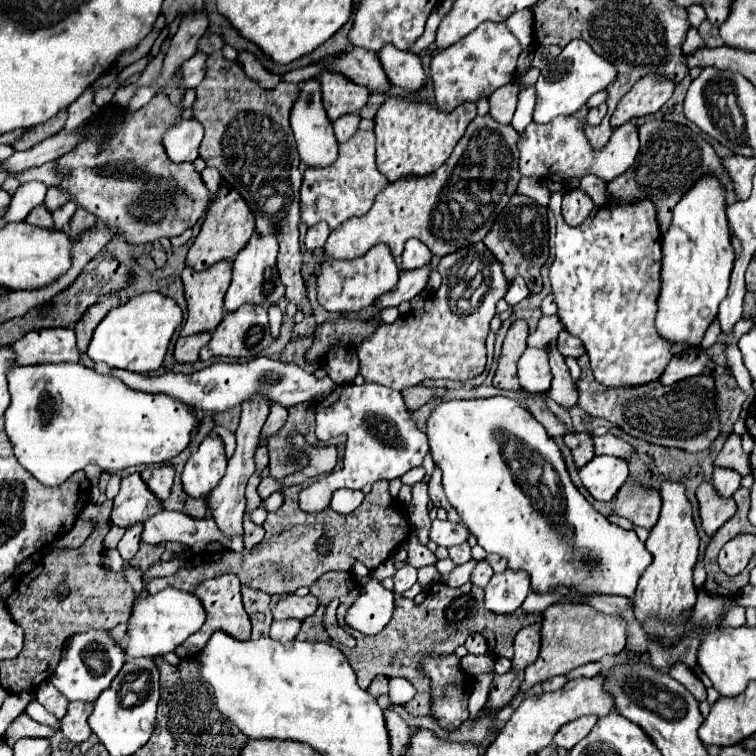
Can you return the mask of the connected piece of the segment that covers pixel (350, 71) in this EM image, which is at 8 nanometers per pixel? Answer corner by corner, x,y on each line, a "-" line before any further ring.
354,48
350,54
332,60
330,70
338,70
352,82
366,86
372,92
388,92
390,88
390,82
386,78
386,72
382,70
378,56
364,48

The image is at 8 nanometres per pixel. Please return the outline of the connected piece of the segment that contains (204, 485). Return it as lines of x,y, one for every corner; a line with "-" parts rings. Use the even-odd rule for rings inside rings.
206,436
182,470
184,492
192,498
206,498
226,470
224,444
218,436

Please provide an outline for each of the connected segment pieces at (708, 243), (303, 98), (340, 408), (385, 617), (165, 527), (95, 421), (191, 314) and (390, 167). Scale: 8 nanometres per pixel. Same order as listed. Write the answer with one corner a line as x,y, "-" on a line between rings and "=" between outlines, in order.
716,178
702,180
692,192
684,194
674,208
672,228
662,240
662,288
654,324
658,334
670,344
698,348
728,292
730,272
734,268
734,248
730,244
728,218
724,212
724,186
=
318,78
312,80
304,80
298,84
298,98
296,104
290,110
290,126
298,144
298,154
302,158
302,162
306,162
306,166
324,166
324,164
332,164
332,160
336,160
338,156
338,142
334,138
334,130
332,130
332,122
328,120
324,106
322,106
322,96
320,96
320,82
=
340,384
330,396
316,404
316,438
326,442
342,434
346,436
342,470
334,470
326,478
308,484
298,496
300,510
308,514
328,508
332,492
340,488
362,490
366,484
378,480
402,478
408,470
422,466
422,460
428,454
428,438
412,422
400,392
380,384
=
370,580
362,586
360,596
346,612
346,626
352,630
376,636
392,618
394,594
386,590
380,580
=
162,510
150,516
142,526
144,528
140,534
140,542
144,544
176,540
180,544
186,544
192,552
202,552
210,542
220,542
227,550
241,552
245,549
240,536
225,536
216,528
212,518
190,520
190,516
184,516
180,512
=
64,362
64,364
36,364
36,366
14,366
12,372
8,374
8,388
10,388
10,406
4,414
6,420
6,434
14,446
14,456
16,460
44,486
60,486
66,478
70,478
74,472
84,470
88,464
96,464
102,468
102,472
108,474
116,474
120,470
126,470
130,466
138,466
138,464
164,464
170,462
174,456
178,456
188,444
190,444
190,436
196,432
200,418
196,416
196,408
182,404
180,400
172,400
172,396
166,394
146,394
146,392
138,392
128,388
122,380
114,378
110,372
96,372
92,368
86,368
78,362
=
220,262
214,264
214,268
208,268
204,272
192,272
192,268
182,270
182,282
184,282
184,296
188,302
188,318
186,324
180,330
180,336
192,336
200,332
214,332
214,328
220,324
224,316
224,294
230,286
230,274
232,274
232,264
230,262
=
388,98
374,118
376,132
376,166
394,184
408,176
428,176
438,170
454,150
454,144
464,136
468,122
476,116
476,104
468,102
450,114
440,114
436,106
424,102
406,102

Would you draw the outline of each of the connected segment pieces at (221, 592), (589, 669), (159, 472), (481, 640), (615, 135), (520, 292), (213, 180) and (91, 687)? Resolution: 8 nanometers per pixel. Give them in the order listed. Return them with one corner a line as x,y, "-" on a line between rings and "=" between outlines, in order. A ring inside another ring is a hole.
224,574
224,576
218,576
218,578
212,578
212,580
204,580
196,590
194,590
194,596
202,602
208,618
204,622
204,626
192,634
184,644
180,644
174,652
178,658
194,658
196,654
200,654
204,650
204,646
208,644
210,636
216,632
216,630
222,630
226,632
228,636
236,638
236,640
250,640
250,620
248,620
248,614
242,606
242,596
240,596
240,580
236,580
236,576
232,574
=
590,662
590,664
586,664
586,666
580,666
580,668
572,670
572,672
568,672
566,678
568,678
568,682
570,682
570,680
574,680
574,678
578,678
578,676
598,676
600,670
602,670
602,664
600,664
600,662
=
162,466
162,468
146,468
142,472
142,480
146,482
148,490
164,502
170,496
172,480
174,480
174,468
172,466
=
470,634
464,646
468,648
468,652
470,652
470,654
486,654
486,652
488,652
486,638
484,638
482,634
=
558,116
556,120
552,120
548,124
528,124
526,126
526,130
518,138
518,150
520,150
518,168
520,168
520,174
522,176
532,176
532,178
548,178
548,176
553,175
554,178
562,178
562,182
568,182
572,178
582,180
586,174
594,174
594,176
602,178
604,182
610,182
616,176
624,174
634,164
636,154
638,154
638,148
640,148
638,128
632,122
626,122
620,128
616,128
612,132
610,142
604,148
600,148
598,152
594,152
594,148
590,146
590,142
588,142
588,138
584,134
582,122
576,116
=
516,278
516,280
512,282
512,286
508,288
508,292
506,292
504,300
506,300
510,306
516,306
516,304
518,304
518,302
522,302
526,296
528,296
528,288
526,288
524,280
=
204,168
202,180
204,180
206,188
208,188
210,192
214,192
214,194
216,194
216,190
218,190
220,184
222,184
222,176
220,176
220,172
216,172
216,168
=
88,630
82,636
72,636
62,652
62,660
52,676
52,684
68,698
68,700
82,700
94,702
102,690
110,686
114,676
120,672
126,656
118,644
114,644
106,630

